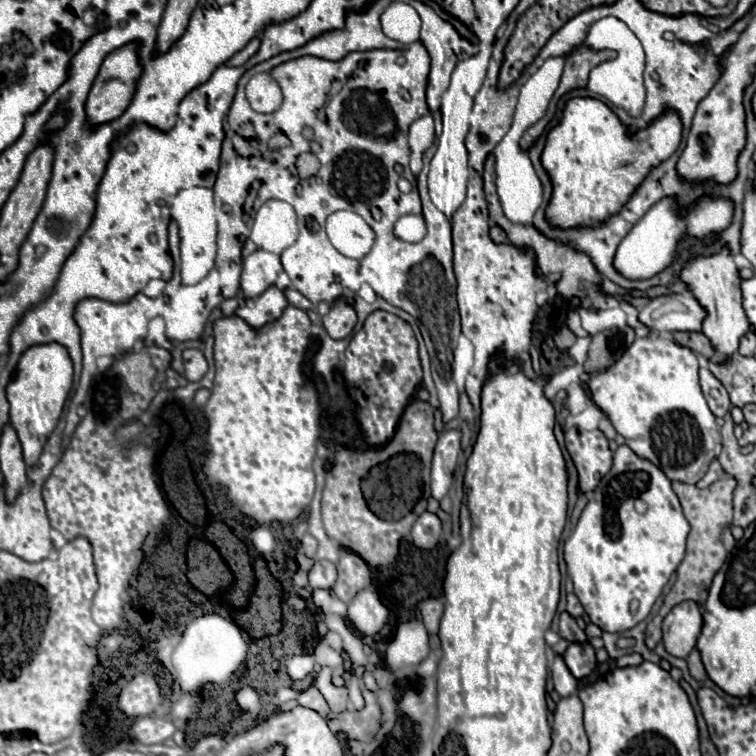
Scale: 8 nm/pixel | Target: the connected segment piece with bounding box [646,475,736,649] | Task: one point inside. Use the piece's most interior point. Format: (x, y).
(709, 511)

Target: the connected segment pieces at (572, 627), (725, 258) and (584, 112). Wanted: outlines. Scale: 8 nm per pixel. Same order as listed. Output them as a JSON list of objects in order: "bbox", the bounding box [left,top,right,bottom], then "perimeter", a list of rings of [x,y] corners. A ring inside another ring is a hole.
[{"bbox":[560,613,588,643],"perimeter":[[[568,613],[560,615],[560,637],[564,637],[570,643],[572,641],[576,641],[576,643],[586,643],[588,641],[586,633],[578,627],[578,623]]]},{"bbox":[676,245,748,357],"perimeter":[[[724,245],[718,253],[712,255],[696,255],[690,257],[676,281],[684,283],[688,287],[688,293],[700,303],[700,307],[706,311],[706,317],[702,321],[702,333],[712,341],[712,345],[718,349],[720,357],[728,357],[734,351],[738,351],[738,341],[744,333],[748,333],[748,317],[742,307],[742,289],[740,289],[740,271],[738,265],[734,263],[734,255],[730,249]]]},{"bbox":[542,99,682,227],"perimeter":[[[570,99],[564,107],[564,117],[560,125],[556,125],[546,137],[546,149],[542,153],[542,165],[550,173],[554,183],[552,201],[546,209],[546,217],[552,225],[558,227],[578,227],[578,225],[598,225],[608,215],[620,211],[624,199],[632,195],[636,183],[644,179],[648,167],[668,159],[680,145],[682,139],[682,123],[674,111],[666,111],[652,127],[636,133],[634,137],[626,137],[624,127],[618,117],[598,99]]]}]

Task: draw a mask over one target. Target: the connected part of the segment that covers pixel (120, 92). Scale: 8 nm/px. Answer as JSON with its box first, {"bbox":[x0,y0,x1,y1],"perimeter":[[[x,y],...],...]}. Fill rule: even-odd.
{"bbox":[86,43,142,125],"perimeter":[[[126,43],[120,49],[112,51],[104,59],[104,63],[100,67],[100,73],[98,73],[98,77],[96,77],[96,81],[90,89],[90,95],[88,95],[88,101],[86,101],[88,121],[92,125],[96,125],[96,123],[106,123],[106,121],[112,121],[112,119],[120,117],[132,101],[132,95],[134,95],[136,81],[138,81],[140,73],[142,73],[142,63],[140,63],[136,43]]]}

